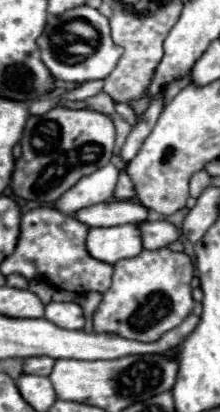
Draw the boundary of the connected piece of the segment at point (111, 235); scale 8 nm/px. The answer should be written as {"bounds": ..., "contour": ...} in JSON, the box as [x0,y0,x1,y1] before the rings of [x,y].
{"bounds":[87,225,143,265],"contour":[[[117,225],[89,229],[87,249],[95,259],[111,265],[115,265],[119,259],[135,257],[143,251],[139,227],[141,225]]]}

